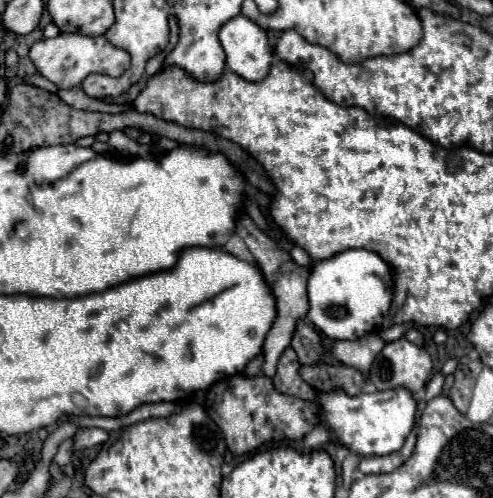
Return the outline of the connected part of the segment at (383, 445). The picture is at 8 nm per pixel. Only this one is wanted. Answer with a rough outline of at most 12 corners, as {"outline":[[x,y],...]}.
{"outline":[[404,389],[320,393],[326,427],[350,451],[388,455],[416,425]]}

